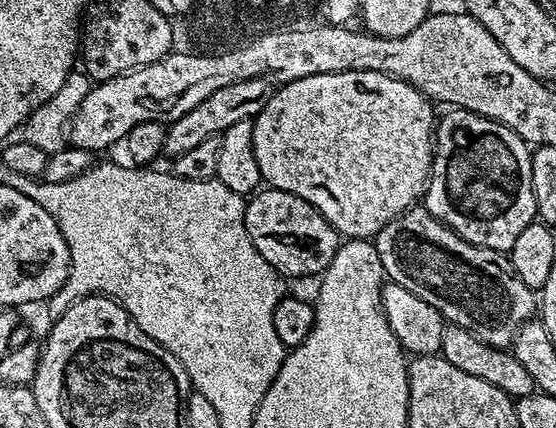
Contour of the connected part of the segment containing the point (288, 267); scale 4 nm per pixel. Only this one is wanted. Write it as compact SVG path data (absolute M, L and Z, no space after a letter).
M272 188L258 189L246 201L245 223L247 232L251 236L251 244L255 244L255 248L259 248L259 256L263 256L263 260L267 260L267 264L271 264L289 280L305 278L308 274L314 274L314 276L324 274L339 245L339 235L335 227L315 207L307 204L307 200L303 200L291 192Z

